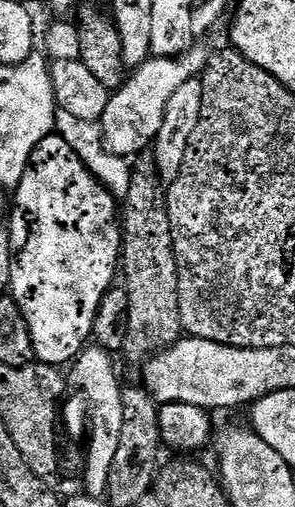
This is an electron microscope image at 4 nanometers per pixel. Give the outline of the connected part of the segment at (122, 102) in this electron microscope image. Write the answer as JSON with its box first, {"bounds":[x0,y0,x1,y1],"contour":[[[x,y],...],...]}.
{"bounds":[99,46,210,158],"contour":[[[194,46],[176,59],[150,58],[137,67],[125,83],[110,95],[107,110],[103,110],[101,115],[99,123],[109,151],[126,158],[142,155],[157,139],[159,126],[163,126],[163,116],[167,114],[167,102],[171,102],[175,90],[179,90],[183,82],[200,77],[210,55],[210,49]]]}

